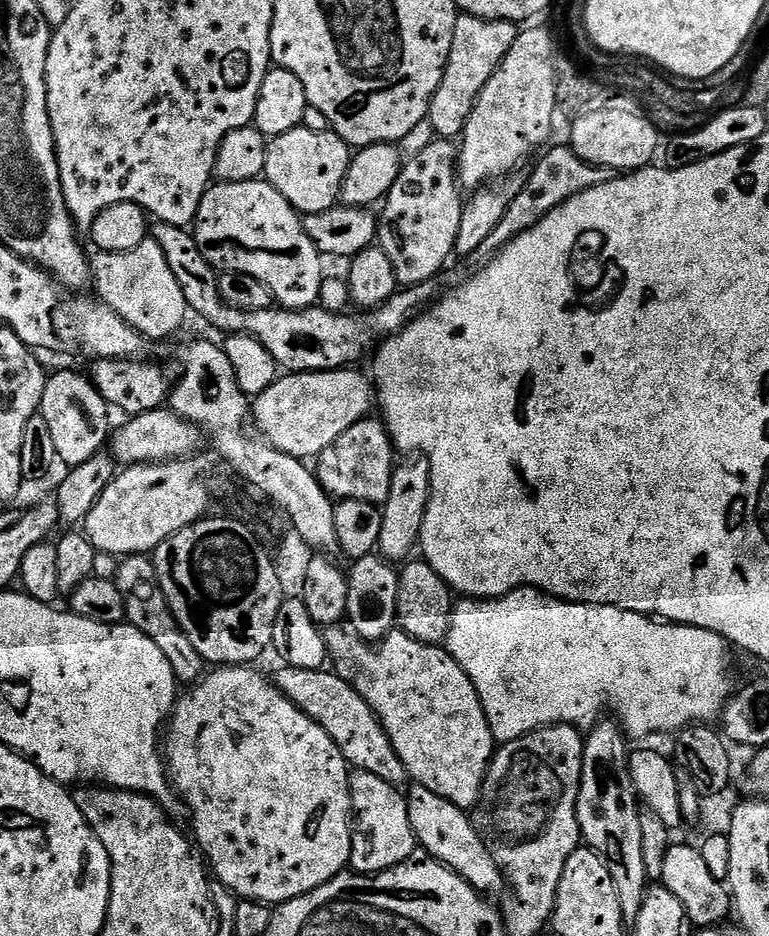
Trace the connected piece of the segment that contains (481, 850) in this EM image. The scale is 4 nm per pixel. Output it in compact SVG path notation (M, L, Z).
M413 783L412 789L407 789L408 817L410 826L416 835L417 845L425 848L427 855L445 864L450 870L454 870L471 888L481 894L496 892L505 887L504 875L500 873L500 867L490 858L486 846L480 835L476 833L476 825L472 823L472 817L465 809L446 802L438 794L426 790L421 784Z

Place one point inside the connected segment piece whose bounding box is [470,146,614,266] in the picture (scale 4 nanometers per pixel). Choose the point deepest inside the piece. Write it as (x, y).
(560, 174)

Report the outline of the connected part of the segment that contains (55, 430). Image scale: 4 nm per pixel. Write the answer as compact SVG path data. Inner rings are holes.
M54 371L49 375L46 390L42 390L38 414L46 418L46 427L50 429L54 441L56 459L61 465L68 464L69 469L74 469L105 451L110 440L108 412L110 413L110 406L87 375Z

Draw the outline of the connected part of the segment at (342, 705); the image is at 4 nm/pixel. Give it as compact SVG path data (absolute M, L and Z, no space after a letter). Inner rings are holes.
M288 665L274 675L274 683L284 696L290 698L311 720L318 722L331 738L344 756L347 763L358 769L378 775L383 781L402 786L407 783L408 775L401 759L398 758L389 736L385 734L372 707L365 702L360 694L346 683L336 673L320 669L298 670Z

